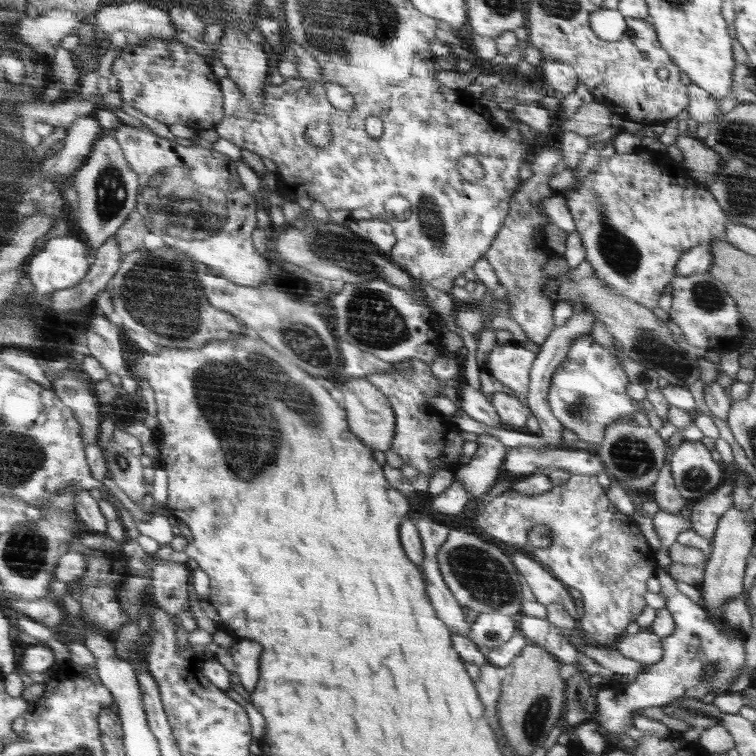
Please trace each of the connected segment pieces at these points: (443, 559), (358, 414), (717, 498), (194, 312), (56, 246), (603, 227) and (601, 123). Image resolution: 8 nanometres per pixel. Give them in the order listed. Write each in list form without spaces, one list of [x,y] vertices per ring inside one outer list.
[[[450,530],[448,540],[438,552],[439,570],[454,598],[466,609],[476,612],[497,612],[516,619],[522,608],[522,584],[510,558],[494,546],[464,530]]]
[[[350,378],[341,388],[344,394],[344,408],[348,411],[351,432],[369,448],[388,451],[396,433],[394,409],[387,396],[365,378]]]
[[[726,479],[704,499],[696,501],[690,512],[692,527],[705,539],[713,540],[719,521],[733,508],[733,483]]]
[[[162,246],[150,251],[132,251],[126,253],[121,260],[120,268],[114,273],[109,282],[111,289],[111,301],[114,312],[122,319],[121,327],[132,340],[148,338],[152,344],[160,347],[196,349],[203,347],[212,338],[220,340],[232,340],[236,334],[240,334],[240,320],[236,315],[214,307],[204,295],[204,287],[200,279],[196,277],[194,266],[197,260],[190,257],[188,253],[178,249]]]
[[[60,236],[44,241],[27,265],[37,293],[75,287],[88,272],[86,248],[80,240]]]
[[[644,149],[642,152],[636,151],[631,154],[622,154],[616,152],[612,157],[599,158],[599,162],[600,164],[598,167],[596,167],[595,172],[590,172],[587,176],[580,178],[575,173],[575,176],[578,179],[578,184],[576,184],[576,187],[568,189],[563,193],[559,193],[562,197],[564,197],[564,200],[566,200],[566,206],[568,206],[570,214],[572,214],[572,218],[574,218],[575,230],[577,231],[579,238],[582,240],[582,246],[584,246],[584,252],[586,252],[586,261],[592,266],[592,268],[594,268],[596,278],[598,278],[600,282],[604,282],[604,286],[606,286],[610,292],[614,292],[616,296],[618,296],[618,294],[622,294],[622,296],[626,296],[626,298],[635,300],[638,302],[638,304],[642,304],[646,306],[646,308],[652,308],[652,310],[654,310],[654,308],[660,308],[660,300],[664,300],[664,296],[668,296],[668,288],[672,288],[672,280],[676,276],[676,264],[679,264],[680,256],[683,256],[686,252],[690,251],[691,248],[699,247],[700,245],[709,245],[710,242],[716,241],[717,239],[721,239],[722,241],[726,240],[726,228],[728,220],[725,214],[725,209],[719,204],[715,197],[710,194],[710,191],[707,189],[706,185],[698,183],[692,178],[692,171],[689,171],[688,168],[684,166],[684,162],[677,163],[676,160],[674,160],[669,154],[659,153],[656,156],[653,156],[652,152]]]
[[[597,103],[582,104],[561,124],[560,129],[563,131],[576,132],[581,137],[596,136],[608,126],[611,126],[615,115],[609,108]]]

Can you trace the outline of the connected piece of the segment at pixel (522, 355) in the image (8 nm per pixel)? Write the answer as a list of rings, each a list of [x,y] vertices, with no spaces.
[[[518,343],[496,344],[488,353],[485,371],[507,386],[518,399],[524,400],[527,398],[530,372],[536,358],[538,354]]]

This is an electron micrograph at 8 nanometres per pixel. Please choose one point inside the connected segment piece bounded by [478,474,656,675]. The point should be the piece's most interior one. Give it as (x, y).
(594, 549)

